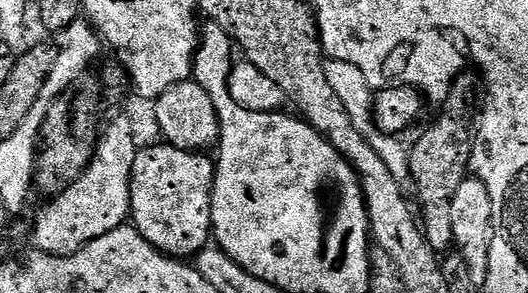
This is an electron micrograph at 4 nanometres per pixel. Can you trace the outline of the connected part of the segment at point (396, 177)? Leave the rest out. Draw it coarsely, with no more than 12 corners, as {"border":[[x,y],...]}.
{"border":[[326,58],[326,84],[400,195],[415,195],[410,158],[426,126],[393,135],[374,123],[374,94],[346,61]]}

